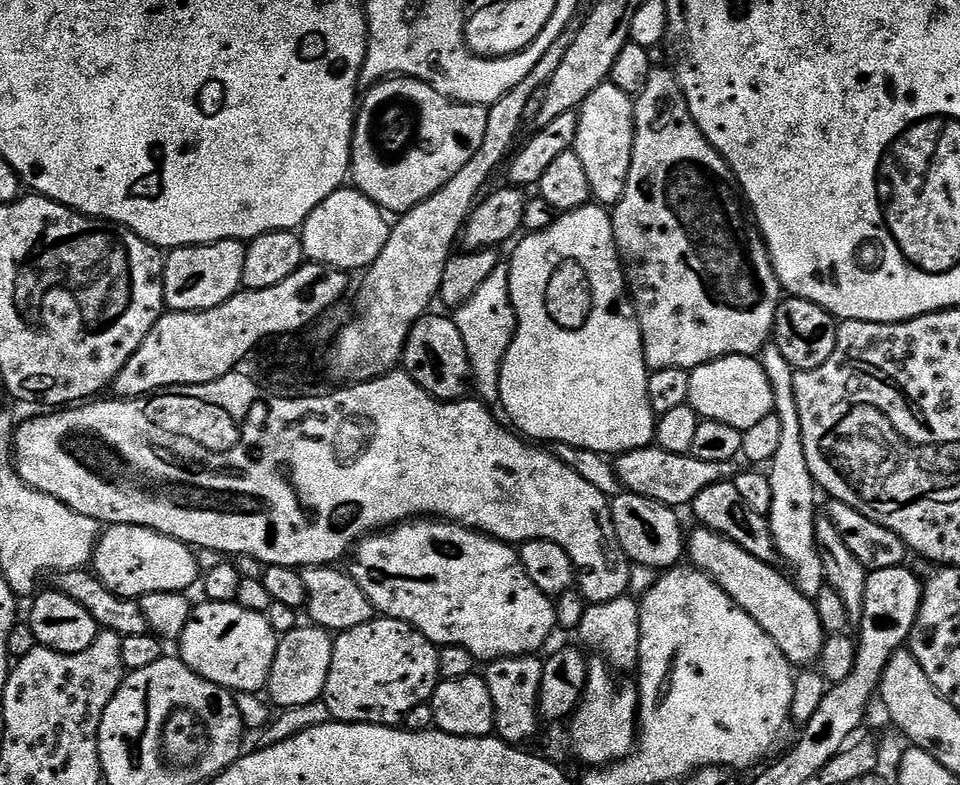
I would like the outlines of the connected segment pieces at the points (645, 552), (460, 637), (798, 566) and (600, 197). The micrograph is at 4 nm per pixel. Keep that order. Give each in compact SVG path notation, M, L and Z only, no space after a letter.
M624 490L611 497L614 534L633 565L671 570L681 563L686 552L686 532L680 529L677 509Z
M417 518L365 536L355 545L355 556L356 565L350 568L350 574L362 586L362 594L370 598L377 613L417 628L437 646L462 646L470 650L477 662L539 653L552 632L557 631L556 605L530 582L519 551L472 528L436 518Z
M774 346L765 347L762 363L766 370L766 378L770 382L770 390L774 394L772 410L782 426L782 435L778 441L778 450L770 461L766 475L770 482L770 510L766 517L777 557L792 567L790 579L799 588L803 596L812 598L826 586L822 558L816 549L814 530L818 519L816 513L816 492L818 485L812 479L810 466L806 466L806 450L802 446L802 424L798 418L798 402L794 398L794 378L796 372L782 358L782 350Z
M605 82L582 102L578 109L578 130L572 143L572 151L578 154L582 167L586 170L586 179L590 182L592 200L601 206L615 206L626 190L626 182L630 178L630 162L634 150L634 134L636 133L636 105L629 93L618 90L610 82Z

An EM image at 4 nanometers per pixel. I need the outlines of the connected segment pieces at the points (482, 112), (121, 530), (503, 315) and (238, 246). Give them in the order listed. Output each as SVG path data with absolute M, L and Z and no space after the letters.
M393 76L381 80L380 83L371 85L367 91L368 93L365 96L363 93L362 99L359 101L356 127L352 129L350 180L362 195L373 200L377 206L384 209L385 213L403 214L421 204L426 198L430 198L430 194L442 190L442 186L446 186L446 182L450 182L450 178L454 178L454 174L458 174L458 170L462 170L462 166L466 166L466 162L470 162L470 158L474 158L478 146L482 146L482 138L486 138L488 109L482 104L462 104L458 100L449 100L448 97L443 96L441 92L434 90L430 85L424 84L420 80L412 80L409 76Z
M114 524L101 531L90 568L111 592L129 598L155 592L187 593L195 580L197 583L200 572L197 553L189 545L172 536L133 524Z
M497 266L494 274L478 286L478 290L460 308L455 309L454 319L466 342L468 366L474 388L477 388L479 399L485 402L496 402L500 398L500 371L506 358L506 350L516 332L516 311L512 309L512 299L508 293L508 269Z
M239 240L171 249L164 261L165 305L173 312L201 312L226 302L235 292L241 291L247 253L247 247Z

